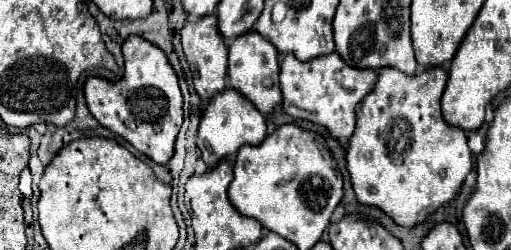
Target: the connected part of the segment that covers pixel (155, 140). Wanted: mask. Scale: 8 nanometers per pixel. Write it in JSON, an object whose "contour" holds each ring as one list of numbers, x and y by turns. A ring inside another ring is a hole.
{"contour":[[129,36,123,42,125,74,119,82,101,82,89,76,85,80,85,100,89,112,111,132,125,138,133,148,143,152,157,164,167,164,173,156,175,138,183,122,183,98,177,74,169,64,165,52,141,36],[97,88,103,94,97,94],[133,122,137,128,133,128]]}

